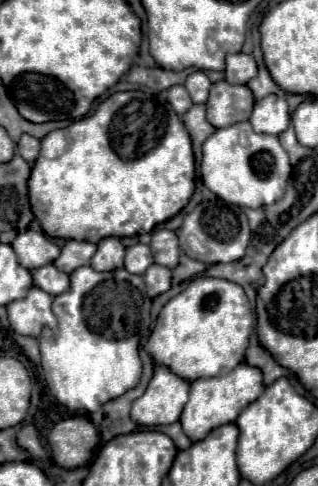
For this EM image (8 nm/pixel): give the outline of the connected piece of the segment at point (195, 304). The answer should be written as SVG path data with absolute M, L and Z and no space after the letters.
M199 277L161 309L145 343L145 351L151 355L155 365L169 367L185 381L215 377L231 371L245 359L253 323L255 317L243 287L225 279Z

